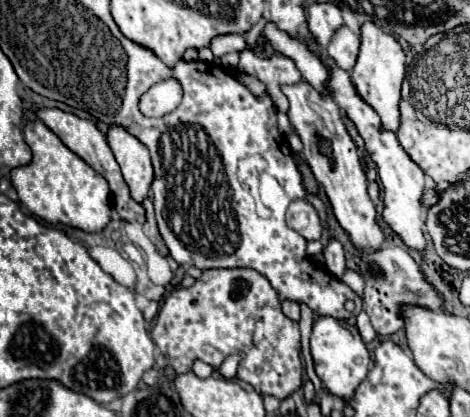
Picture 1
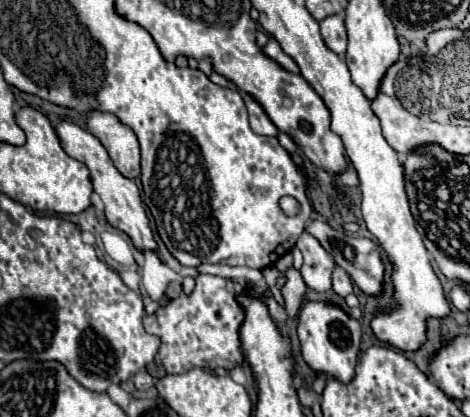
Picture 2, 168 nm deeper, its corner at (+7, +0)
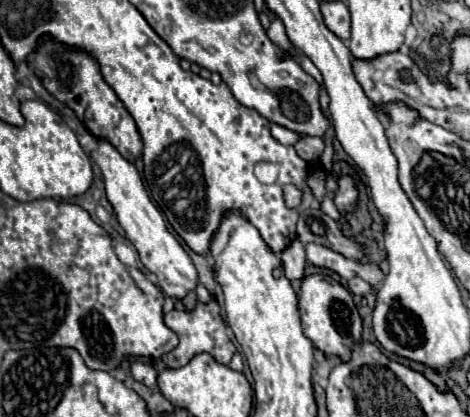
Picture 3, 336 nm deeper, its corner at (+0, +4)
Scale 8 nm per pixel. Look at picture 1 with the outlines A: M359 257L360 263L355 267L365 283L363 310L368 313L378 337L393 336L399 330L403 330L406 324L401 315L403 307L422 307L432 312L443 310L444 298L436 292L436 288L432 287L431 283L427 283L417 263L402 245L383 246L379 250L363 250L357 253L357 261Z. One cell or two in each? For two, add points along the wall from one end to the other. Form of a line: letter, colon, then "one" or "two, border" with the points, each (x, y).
A: one

